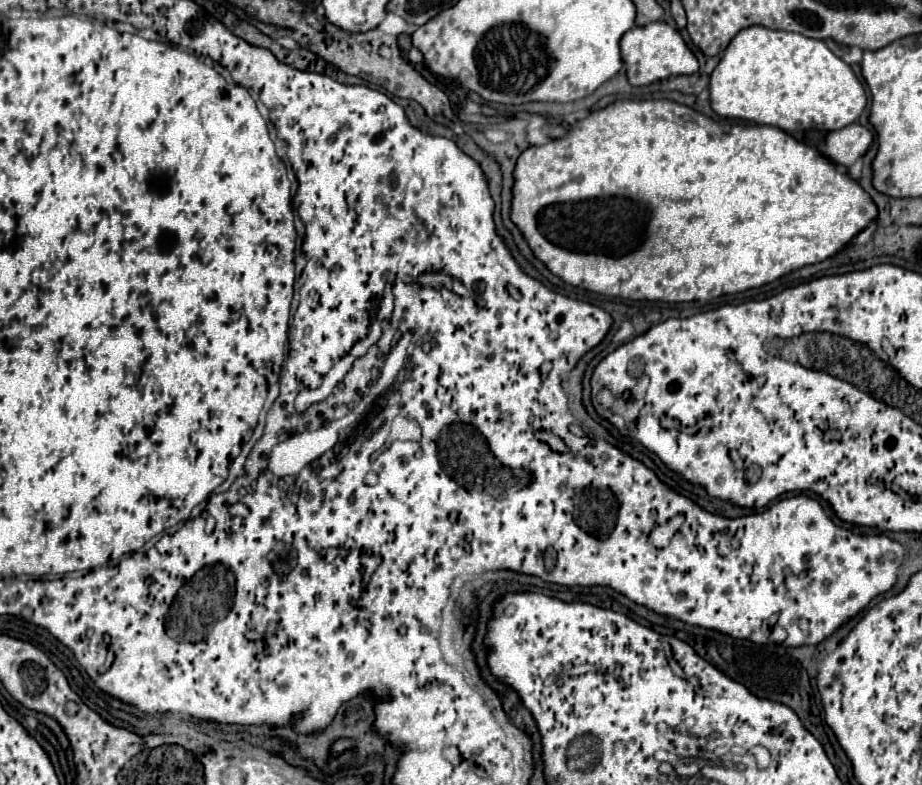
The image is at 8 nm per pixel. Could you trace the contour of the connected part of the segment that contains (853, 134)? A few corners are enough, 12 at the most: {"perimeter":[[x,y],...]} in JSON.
{"perimeter":[[861,124],[829,132],[825,154],[851,166],[873,146]]}

